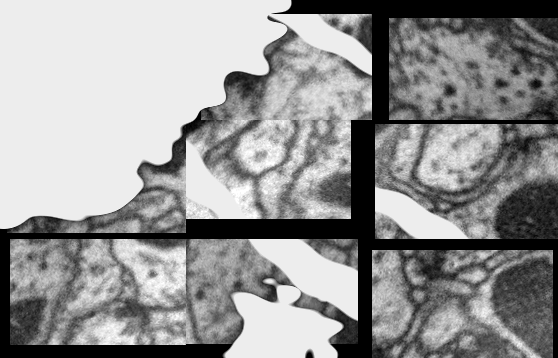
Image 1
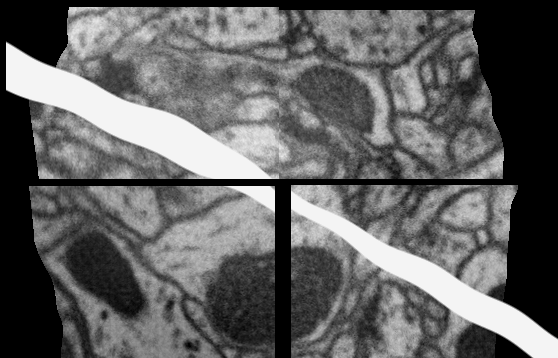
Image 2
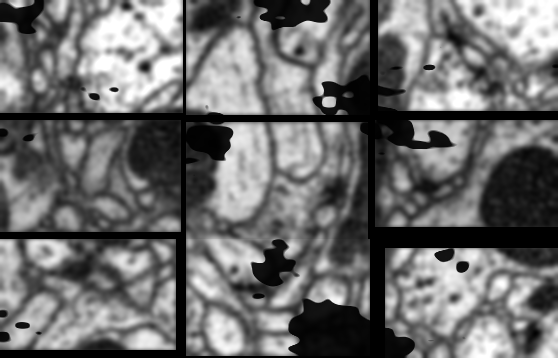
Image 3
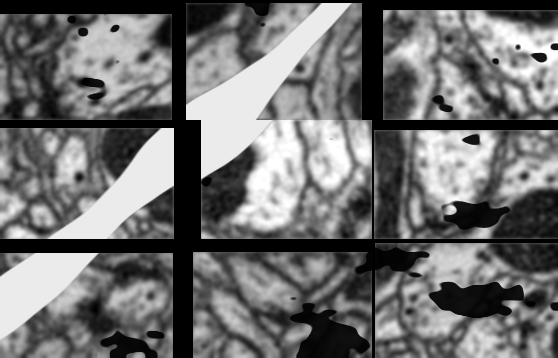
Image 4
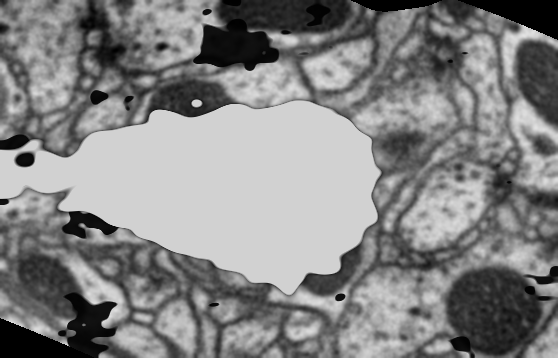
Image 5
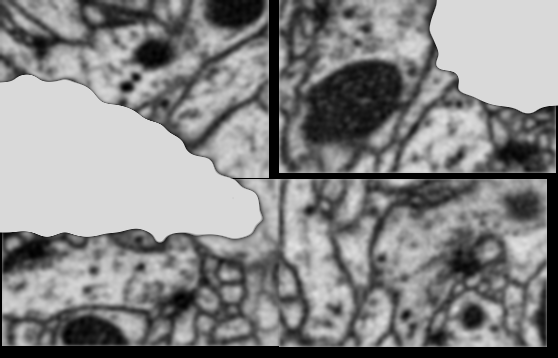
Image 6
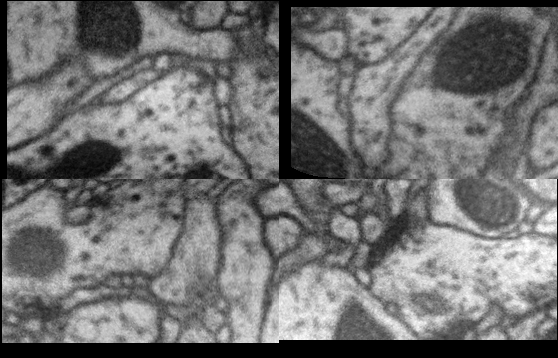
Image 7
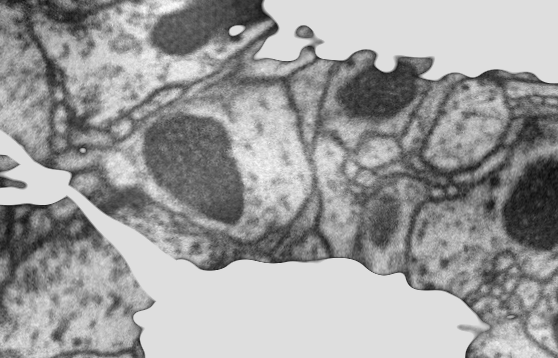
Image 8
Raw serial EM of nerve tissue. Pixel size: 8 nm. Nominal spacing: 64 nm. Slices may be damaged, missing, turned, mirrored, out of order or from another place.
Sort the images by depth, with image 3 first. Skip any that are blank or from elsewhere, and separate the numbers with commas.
3, 4, 2, 5, 1, 8, 7, 6

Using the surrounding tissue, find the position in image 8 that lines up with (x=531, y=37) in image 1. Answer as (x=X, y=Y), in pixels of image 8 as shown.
(x=186, y=218)

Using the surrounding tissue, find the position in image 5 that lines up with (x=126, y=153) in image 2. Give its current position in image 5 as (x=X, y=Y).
(x=386, y=72)

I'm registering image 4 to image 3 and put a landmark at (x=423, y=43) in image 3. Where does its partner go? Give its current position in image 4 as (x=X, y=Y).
(x=436, y=70)

